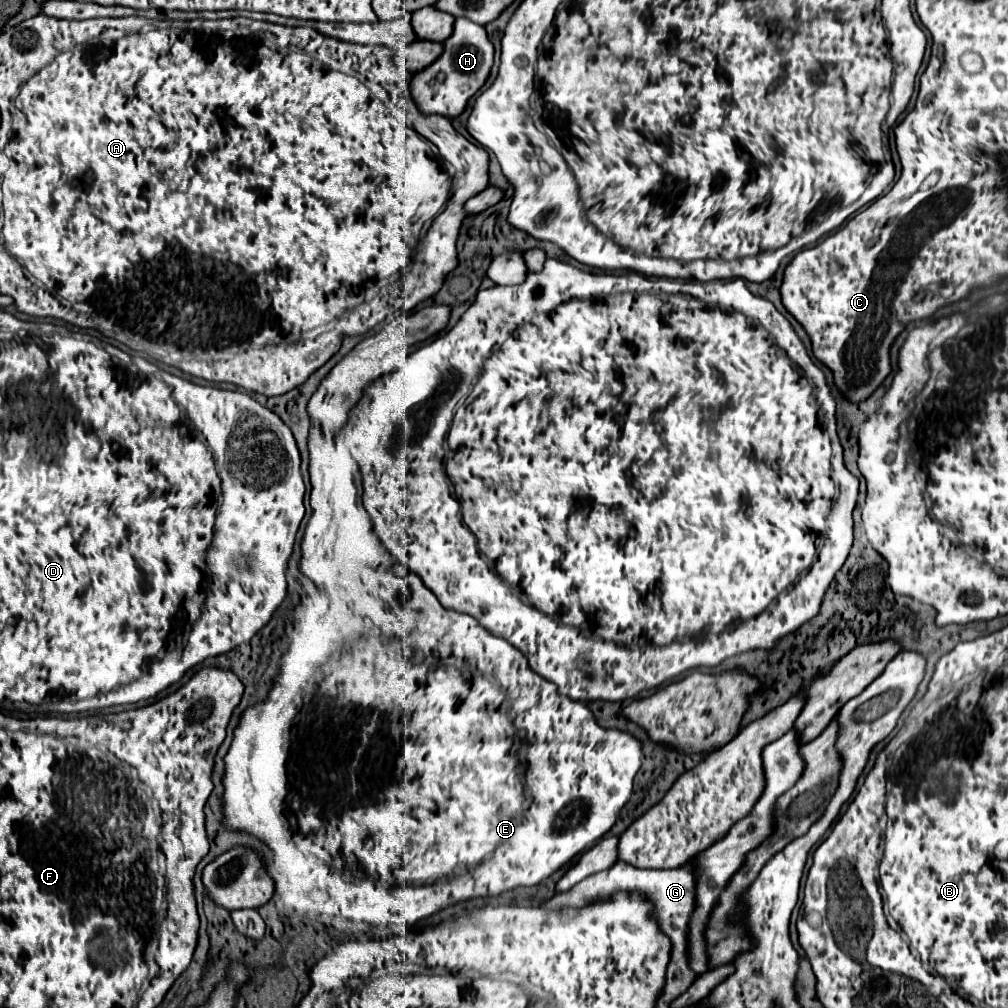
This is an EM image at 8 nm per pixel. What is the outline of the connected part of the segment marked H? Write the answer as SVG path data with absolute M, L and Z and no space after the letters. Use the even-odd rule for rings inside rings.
M466 17L456 19L454 33L444 41L444 53L424 71L418 71L412 79L412 97L422 113L438 113L446 117L458 117L468 101L486 83L494 65L494 47L486 35L486 29Z

